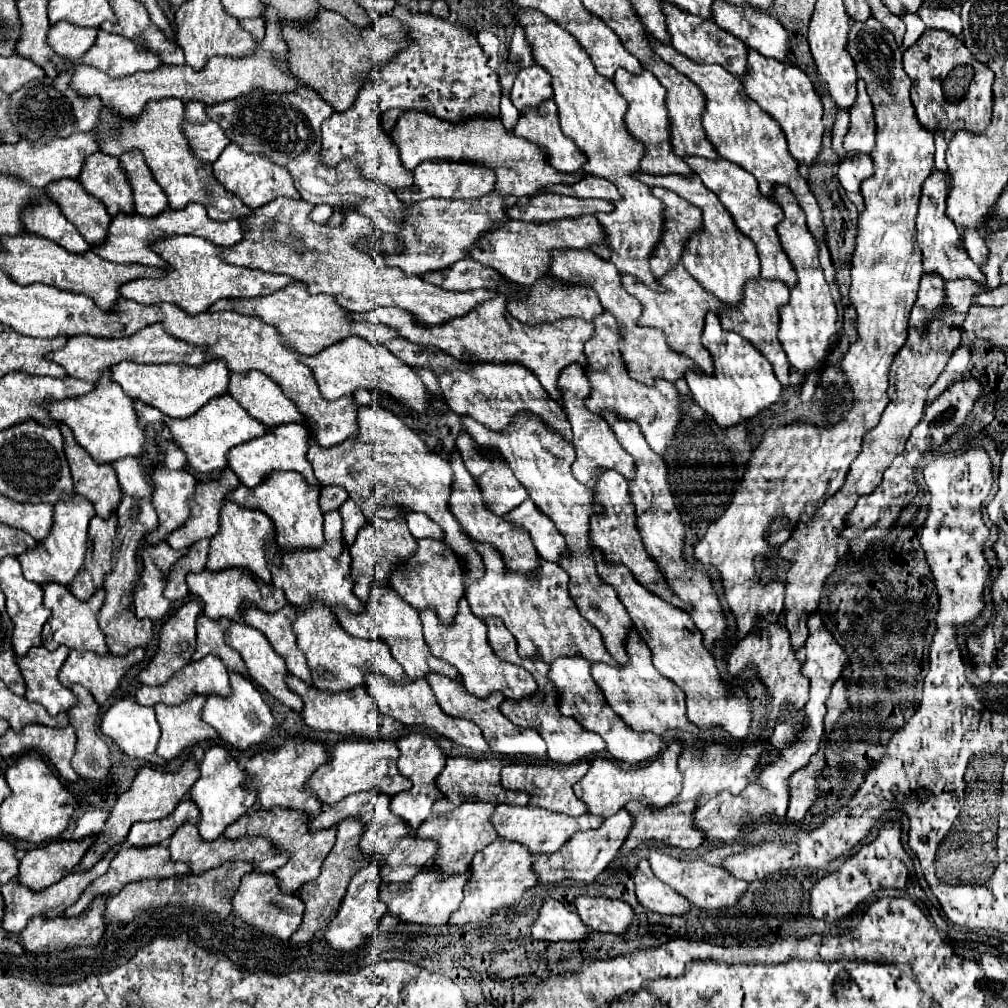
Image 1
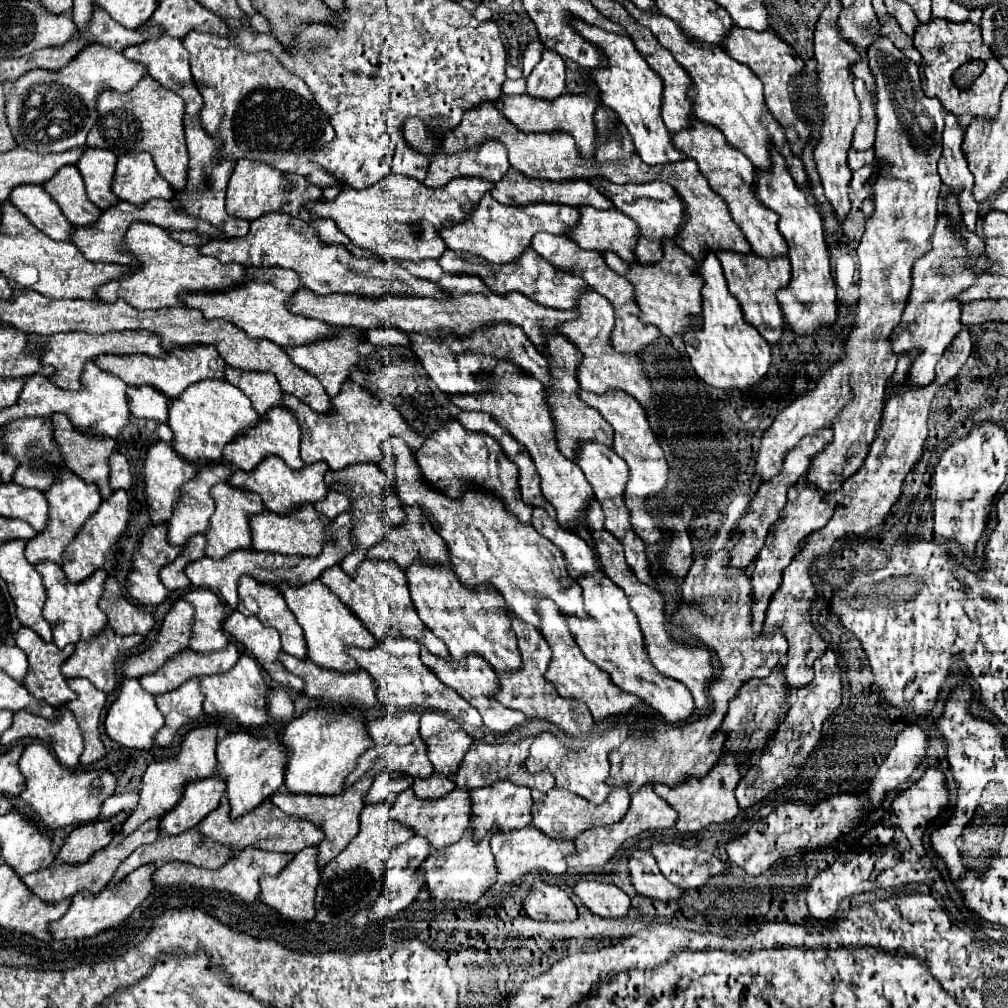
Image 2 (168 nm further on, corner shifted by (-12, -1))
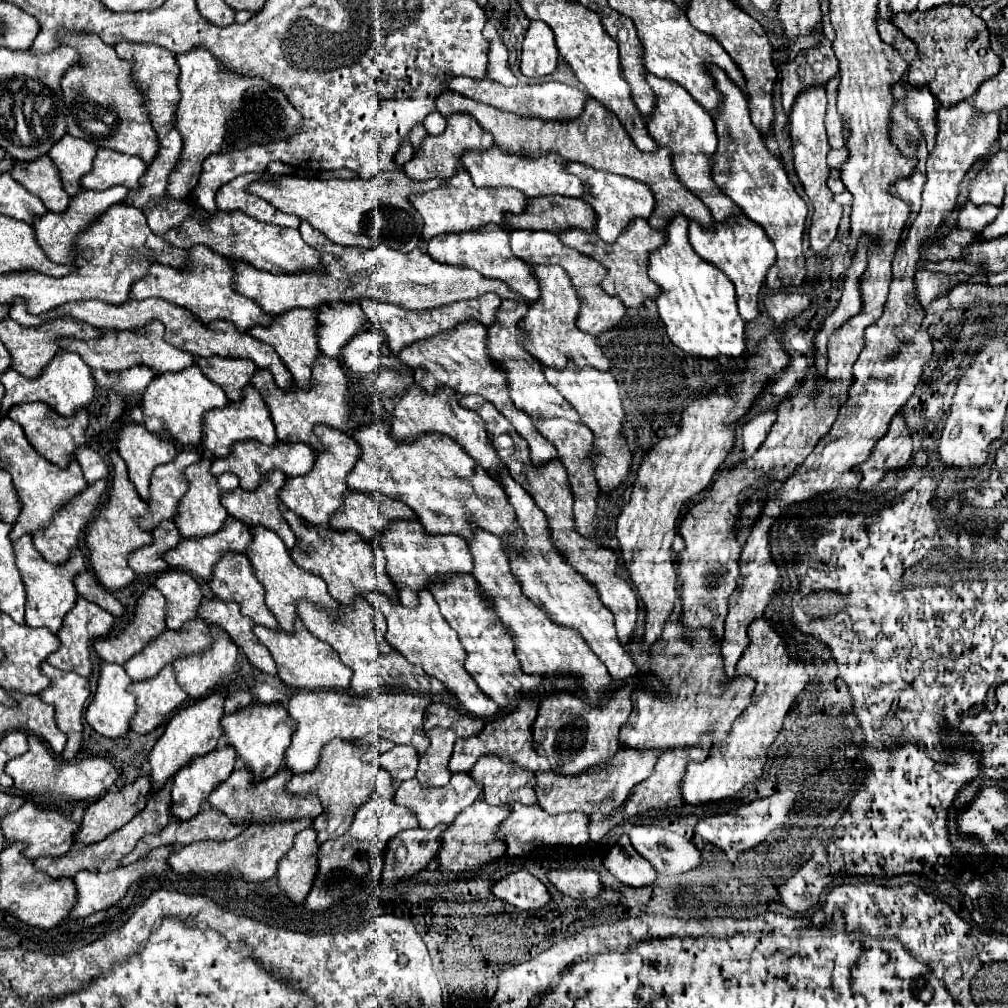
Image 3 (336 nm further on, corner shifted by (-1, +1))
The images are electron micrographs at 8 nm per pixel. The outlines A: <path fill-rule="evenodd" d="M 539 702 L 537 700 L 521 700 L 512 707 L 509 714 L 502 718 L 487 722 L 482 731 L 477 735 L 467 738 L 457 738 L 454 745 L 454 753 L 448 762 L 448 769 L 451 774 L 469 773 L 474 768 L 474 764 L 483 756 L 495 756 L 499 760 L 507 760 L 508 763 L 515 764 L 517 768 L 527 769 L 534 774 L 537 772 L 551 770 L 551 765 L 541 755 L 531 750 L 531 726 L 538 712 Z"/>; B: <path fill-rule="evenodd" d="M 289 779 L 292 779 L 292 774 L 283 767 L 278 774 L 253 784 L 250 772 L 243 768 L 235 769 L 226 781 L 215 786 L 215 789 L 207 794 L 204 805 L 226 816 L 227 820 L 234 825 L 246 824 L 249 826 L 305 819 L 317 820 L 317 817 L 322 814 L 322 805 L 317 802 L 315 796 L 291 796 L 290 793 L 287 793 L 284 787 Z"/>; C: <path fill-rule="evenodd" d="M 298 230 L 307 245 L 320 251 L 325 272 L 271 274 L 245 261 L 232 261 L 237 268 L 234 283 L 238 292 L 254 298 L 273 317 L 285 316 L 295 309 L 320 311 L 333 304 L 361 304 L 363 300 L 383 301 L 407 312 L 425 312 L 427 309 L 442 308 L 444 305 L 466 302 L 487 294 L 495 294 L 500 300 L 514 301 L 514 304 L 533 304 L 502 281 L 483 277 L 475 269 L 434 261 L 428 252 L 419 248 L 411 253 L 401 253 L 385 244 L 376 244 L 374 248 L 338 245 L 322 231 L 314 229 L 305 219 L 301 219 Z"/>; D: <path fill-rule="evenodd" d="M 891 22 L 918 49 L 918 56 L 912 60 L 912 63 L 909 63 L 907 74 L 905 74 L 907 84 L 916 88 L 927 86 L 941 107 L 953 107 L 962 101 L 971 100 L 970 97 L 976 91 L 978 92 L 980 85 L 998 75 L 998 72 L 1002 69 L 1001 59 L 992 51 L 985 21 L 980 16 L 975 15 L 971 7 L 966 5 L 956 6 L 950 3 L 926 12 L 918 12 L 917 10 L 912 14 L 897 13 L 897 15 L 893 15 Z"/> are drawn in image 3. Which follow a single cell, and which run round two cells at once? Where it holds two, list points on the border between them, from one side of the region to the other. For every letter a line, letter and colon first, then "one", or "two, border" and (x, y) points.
A: one
B: one
C: one
D: one

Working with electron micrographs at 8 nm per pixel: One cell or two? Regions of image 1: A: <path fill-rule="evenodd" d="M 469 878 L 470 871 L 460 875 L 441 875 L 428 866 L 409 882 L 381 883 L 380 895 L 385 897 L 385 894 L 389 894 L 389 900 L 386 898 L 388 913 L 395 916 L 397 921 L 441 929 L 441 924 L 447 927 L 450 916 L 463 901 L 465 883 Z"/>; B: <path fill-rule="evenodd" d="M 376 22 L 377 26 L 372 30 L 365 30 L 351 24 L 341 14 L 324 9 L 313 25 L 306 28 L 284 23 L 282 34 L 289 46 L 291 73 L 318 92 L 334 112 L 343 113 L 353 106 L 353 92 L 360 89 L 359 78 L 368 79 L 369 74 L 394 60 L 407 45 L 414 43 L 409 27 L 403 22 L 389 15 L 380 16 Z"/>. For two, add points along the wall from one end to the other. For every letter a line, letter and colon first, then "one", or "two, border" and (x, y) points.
A: one
B: one

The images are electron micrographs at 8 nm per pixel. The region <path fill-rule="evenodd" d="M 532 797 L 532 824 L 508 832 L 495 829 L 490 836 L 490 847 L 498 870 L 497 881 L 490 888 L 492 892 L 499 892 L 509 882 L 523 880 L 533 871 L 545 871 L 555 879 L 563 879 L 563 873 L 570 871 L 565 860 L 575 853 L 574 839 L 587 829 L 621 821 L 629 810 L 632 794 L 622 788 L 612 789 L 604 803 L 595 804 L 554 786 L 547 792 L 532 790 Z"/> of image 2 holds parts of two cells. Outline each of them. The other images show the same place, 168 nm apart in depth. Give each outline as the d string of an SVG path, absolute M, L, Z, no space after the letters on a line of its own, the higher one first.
M554 786L547 792L532 790L532 797L534 801L532 825L537 827L538 831L545 833L549 838L574 840L587 829L605 825L609 826L612 823L621 821L625 817L627 810L629 810L632 794L622 788L612 789L608 798L605 798L604 803L595 804L580 798L571 791Z
M532 824L508 832L495 829L490 836L490 847L494 853L498 874L497 881L490 888L490 891L499 892L505 884L519 882L533 871L545 871L545 873L553 875L555 879L563 879L565 877L563 873L570 871L565 860L575 853L574 844L574 840L549 838Z

